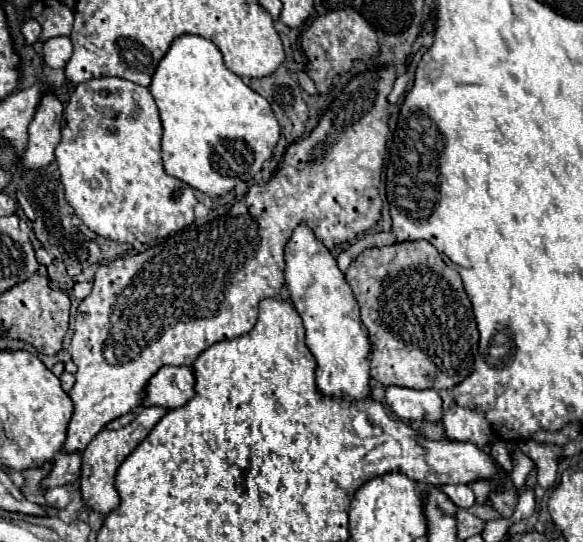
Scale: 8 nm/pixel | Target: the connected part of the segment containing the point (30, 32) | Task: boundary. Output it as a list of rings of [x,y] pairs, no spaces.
[[[27,20],[27,22],[23,22],[21,32],[23,32],[23,42],[25,42],[25,46],[31,46],[31,44],[37,42],[37,38],[39,38],[39,34],[41,34],[41,26],[39,26],[35,20]]]

